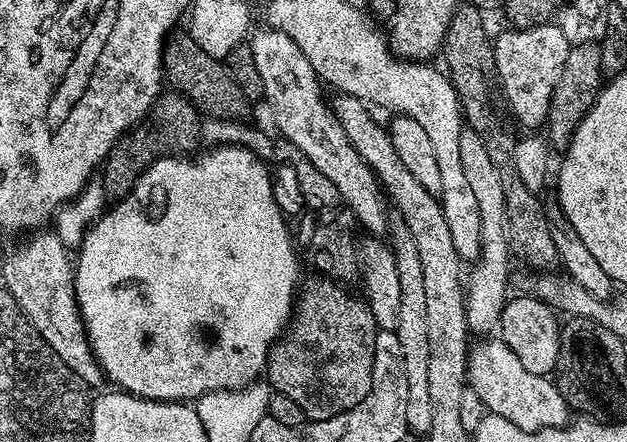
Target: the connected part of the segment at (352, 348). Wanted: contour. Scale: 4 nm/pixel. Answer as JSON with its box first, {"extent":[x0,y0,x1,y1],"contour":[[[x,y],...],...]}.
{"extent":[265,279,379,421],"contour":[[[314,279],[301,288],[296,299],[296,310],[288,330],[270,349],[270,357],[266,360],[265,378],[269,386],[277,394],[292,397],[296,405],[305,413],[307,420],[321,421],[331,419],[360,405],[364,397],[372,389],[374,380],[374,350],[379,326],[374,322],[365,298],[345,291],[338,283],[330,279]]]}

